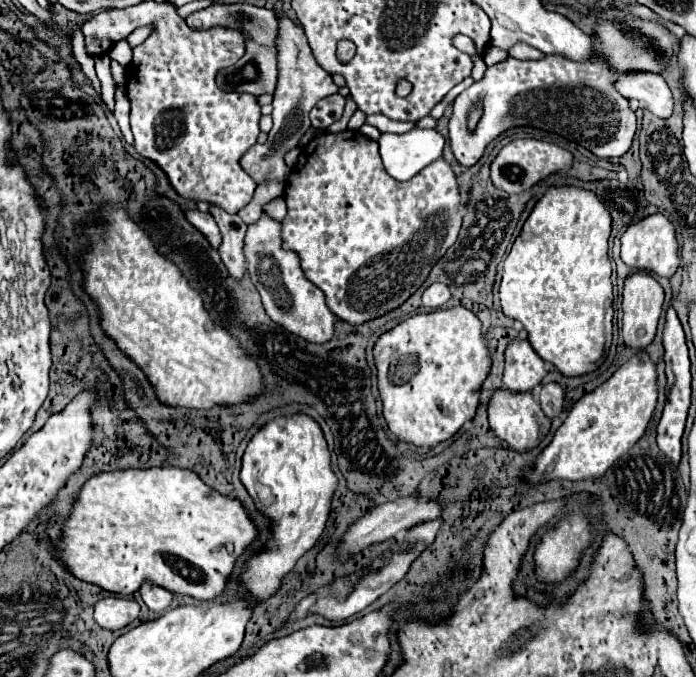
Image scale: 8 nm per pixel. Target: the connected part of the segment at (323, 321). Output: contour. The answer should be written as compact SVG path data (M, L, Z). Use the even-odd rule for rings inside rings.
M265 211L257 223L247 227L245 235L245 259L251 281L255 283L267 315L285 327L289 333L295 333L313 343L325 343L333 337L335 315L325 305L321 289L317 289L303 273L297 253L283 249L281 241L281 221L273 221Z

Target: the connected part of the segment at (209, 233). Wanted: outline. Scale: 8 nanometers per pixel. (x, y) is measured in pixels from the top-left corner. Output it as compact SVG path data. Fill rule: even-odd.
M187 211L187 219L201 229L201 233L209 239L211 245L219 247L221 245L221 231L217 229L217 221L213 221L213 217L209 217L209 213L201 213L201 211Z

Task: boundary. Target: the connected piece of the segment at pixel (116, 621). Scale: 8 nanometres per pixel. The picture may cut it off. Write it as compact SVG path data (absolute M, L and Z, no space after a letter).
M105 597L95 605L95 621L103 629L123 629L139 617L139 603L125 597Z

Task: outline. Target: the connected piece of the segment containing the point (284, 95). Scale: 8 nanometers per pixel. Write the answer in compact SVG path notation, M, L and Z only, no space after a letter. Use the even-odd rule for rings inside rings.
M277 15L279 17L279 39L277 39L277 49L279 49L279 81L277 81L277 89L275 89L275 99L273 99L273 129L269 131L267 143L255 143L249 153L245 153L241 157L241 167L255 179L255 183L265 183L265 181L287 181L287 175L291 173L291 169L285 163L285 155L287 151L291 151L293 147L301 145L301 139L305 135L305 131L311 127L309 121L309 111L311 107L337 91L337 85L333 83L331 75L327 71L323 71L315 57L311 55L309 43L305 39L305 33L301 27L293 25L287 17Z

